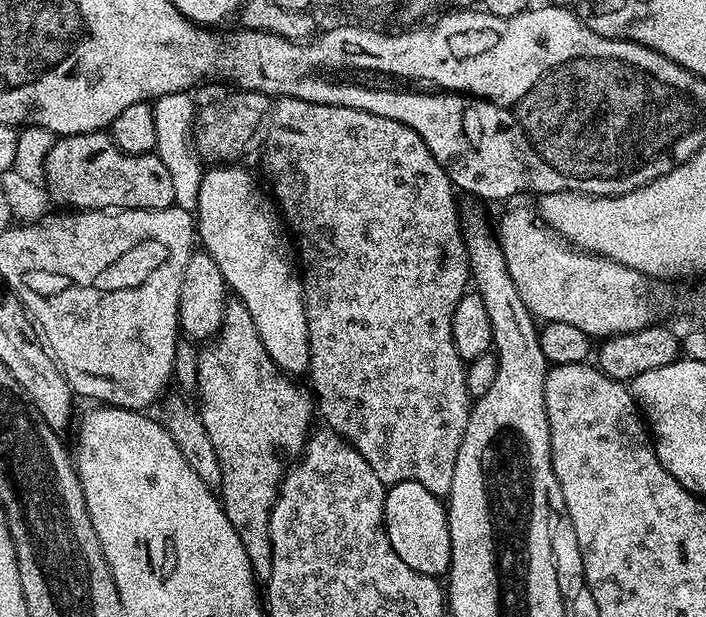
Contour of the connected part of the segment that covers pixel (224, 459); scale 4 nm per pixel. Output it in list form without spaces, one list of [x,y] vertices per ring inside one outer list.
[[[235,298],[229,299],[224,306],[224,321],[219,332],[199,349],[199,353],[198,386],[196,387],[198,397],[200,396],[198,415],[205,426],[206,434],[210,436],[210,441],[213,442],[213,448],[221,466],[221,482],[218,487],[218,496],[223,503],[226,518],[230,518],[230,526],[234,526],[234,530],[238,531],[242,544],[246,548],[252,572],[255,573],[259,581],[266,582],[270,576],[270,571],[273,569],[273,550],[270,546],[269,534],[270,514],[272,513],[276,496],[280,492],[280,482],[284,479],[286,469],[289,467],[290,462],[295,461],[303,453],[308,443],[308,437],[313,431],[312,412],[314,416],[314,396],[305,385],[304,389],[302,385],[296,384],[300,382],[289,376],[287,372],[282,372],[280,367],[270,358],[270,354],[266,354],[266,346],[262,346],[262,338],[254,326],[254,318],[250,318],[250,310],[246,310],[244,303]]]

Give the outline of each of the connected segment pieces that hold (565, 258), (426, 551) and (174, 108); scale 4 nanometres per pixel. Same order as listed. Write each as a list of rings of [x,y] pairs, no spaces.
[[[510,209],[501,218],[500,228],[498,224],[498,239],[506,270],[537,321],[567,322],[593,338],[621,336],[657,323],[656,315],[667,310],[668,300],[649,277],[595,252],[572,247],[532,212]]]
[[[398,482],[384,494],[384,529],[394,546],[394,554],[423,576],[443,577],[452,564],[452,543],[448,529],[448,509],[441,497],[430,494],[418,482]]]
[[[175,92],[160,96],[152,104],[156,150],[154,155],[170,170],[170,182],[174,182],[175,207],[189,214],[198,206],[198,190],[202,186],[206,168],[194,147],[194,125],[198,104],[191,100],[188,92]]]

